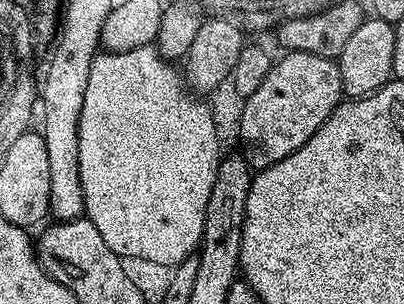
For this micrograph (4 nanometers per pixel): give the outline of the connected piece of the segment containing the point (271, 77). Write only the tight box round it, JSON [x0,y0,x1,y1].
[240,51,343,171]

